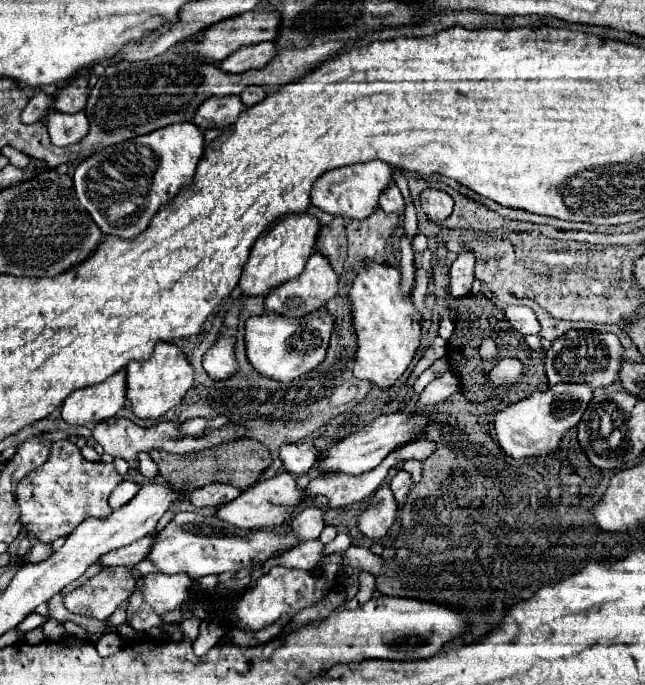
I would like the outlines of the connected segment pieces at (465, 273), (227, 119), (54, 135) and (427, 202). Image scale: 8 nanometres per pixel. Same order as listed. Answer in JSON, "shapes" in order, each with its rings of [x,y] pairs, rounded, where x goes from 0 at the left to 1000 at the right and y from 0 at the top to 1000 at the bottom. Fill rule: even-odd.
{"shapes":[[[[716,366],[698,387],[698,428],[704,434],[716,434],[729,428],[735,410],[735,384],[738,384],[735,369]]],[[[347,139],[347,142],[329,142],[319,145],[301,165],[298,180],[304,180],[310,188],[338,188],[338,185],[353,185],[366,180],[369,168],[381,159],[372,142]]],[[[81,162],[71,171],[71,182],[74,182],[81,209],[90,215],[109,215],[136,194],[136,174],[133,174],[130,162],[115,165],[115,168]]],[[[679,276],[654,279],[651,296],[654,296],[654,305],[664,314],[664,320],[679,328],[701,311],[701,299],[704,299],[701,288],[688,279],[679,279]]]]}

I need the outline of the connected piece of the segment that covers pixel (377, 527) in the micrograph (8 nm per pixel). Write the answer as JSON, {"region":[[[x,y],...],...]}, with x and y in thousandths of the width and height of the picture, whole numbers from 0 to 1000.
{"region":[[[595,705],[580,720],[574,740],[558,752],[555,772],[561,781],[574,787],[592,787],[605,775],[611,764],[611,752],[614,752],[614,728],[608,723],[605,708]]]}

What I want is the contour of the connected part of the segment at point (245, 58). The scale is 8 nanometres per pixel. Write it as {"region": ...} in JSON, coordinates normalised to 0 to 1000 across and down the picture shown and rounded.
{"region":[[[397,63],[384,69],[372,69],[353,86],[347,86],[338,101],[353,107],[375,107],[384,101],[403,101],[425,83],[425,66],[422,63]]]}

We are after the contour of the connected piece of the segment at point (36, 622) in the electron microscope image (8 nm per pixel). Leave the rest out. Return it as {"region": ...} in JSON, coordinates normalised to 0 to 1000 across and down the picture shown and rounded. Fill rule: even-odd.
{"region":[[[48,895],[48,898],[43,898],[25,917],[39,926],[43,921],[67,912],[70,908],[70,899],[57,895]]]}

